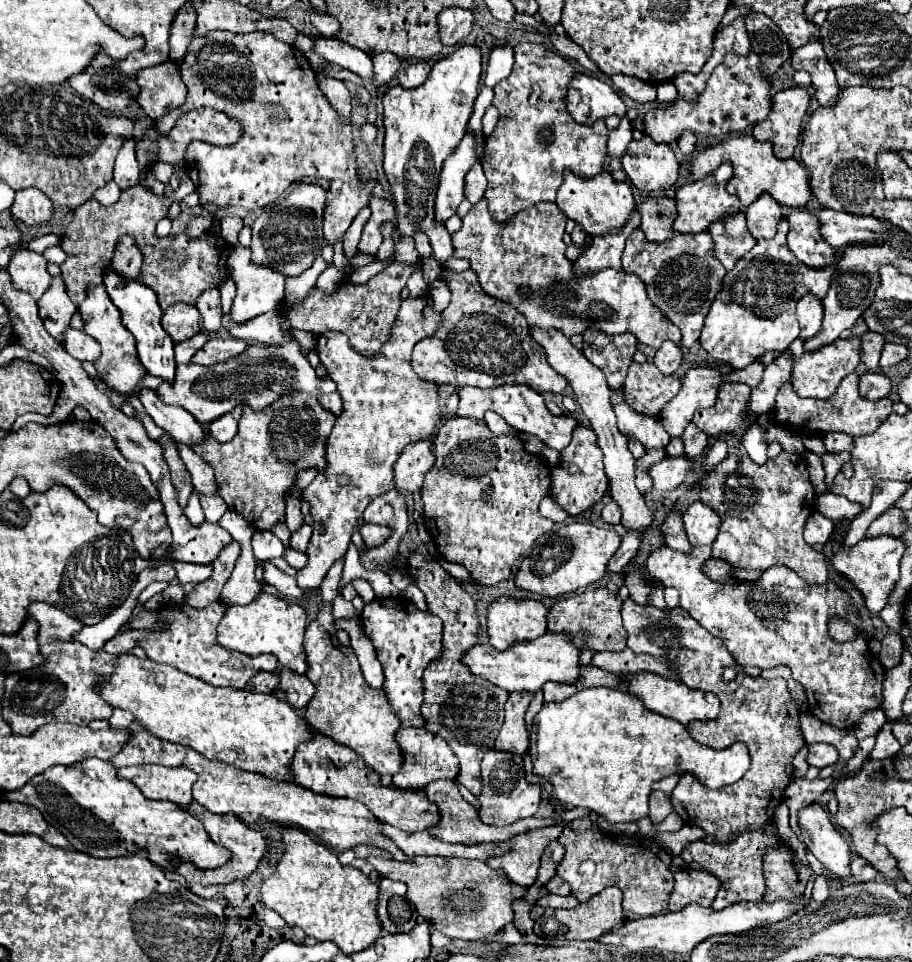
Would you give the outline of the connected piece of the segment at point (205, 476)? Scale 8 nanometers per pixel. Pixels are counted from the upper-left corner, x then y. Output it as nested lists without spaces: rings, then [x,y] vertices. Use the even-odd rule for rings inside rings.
[[[178,443],[178,449],[180,449],[180,455],[192,475],[192,481],[194,481],[194,487],[196,491],[200,491],[202,495],[218,495],[218,487],[214,483],[214,473],[210,469],[210,465],[200,459],[192,449],[188,449],[186,445],[180,445]]]

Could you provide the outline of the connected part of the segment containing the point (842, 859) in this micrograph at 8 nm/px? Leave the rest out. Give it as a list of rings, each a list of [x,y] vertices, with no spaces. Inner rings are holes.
[[[810,803],[798,811],[802,843],[834,875],[850,875],[850,845],[830,821],[822,803]]]

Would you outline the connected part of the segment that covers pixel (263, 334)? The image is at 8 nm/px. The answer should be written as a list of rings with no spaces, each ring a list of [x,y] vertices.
[[[266,313],[266,315],[258,315],[242,325],[234,323],[228,327],[228,333],[232,337],[250,341],[250,343],[264,343],[264,345],[274,345],[274,343],[282,343],[284,335],[280,331],[278,325],[278,315],[276,313]]]

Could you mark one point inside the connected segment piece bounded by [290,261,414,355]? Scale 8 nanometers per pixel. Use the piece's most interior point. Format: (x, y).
(365, 313)

